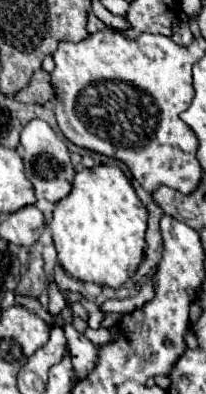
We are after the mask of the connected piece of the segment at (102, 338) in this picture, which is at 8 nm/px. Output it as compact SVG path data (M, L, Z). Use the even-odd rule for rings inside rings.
M99 327L98 329L87 328L84 335L97 346L111 340L111 333L109 333L107 328L103 327Z

